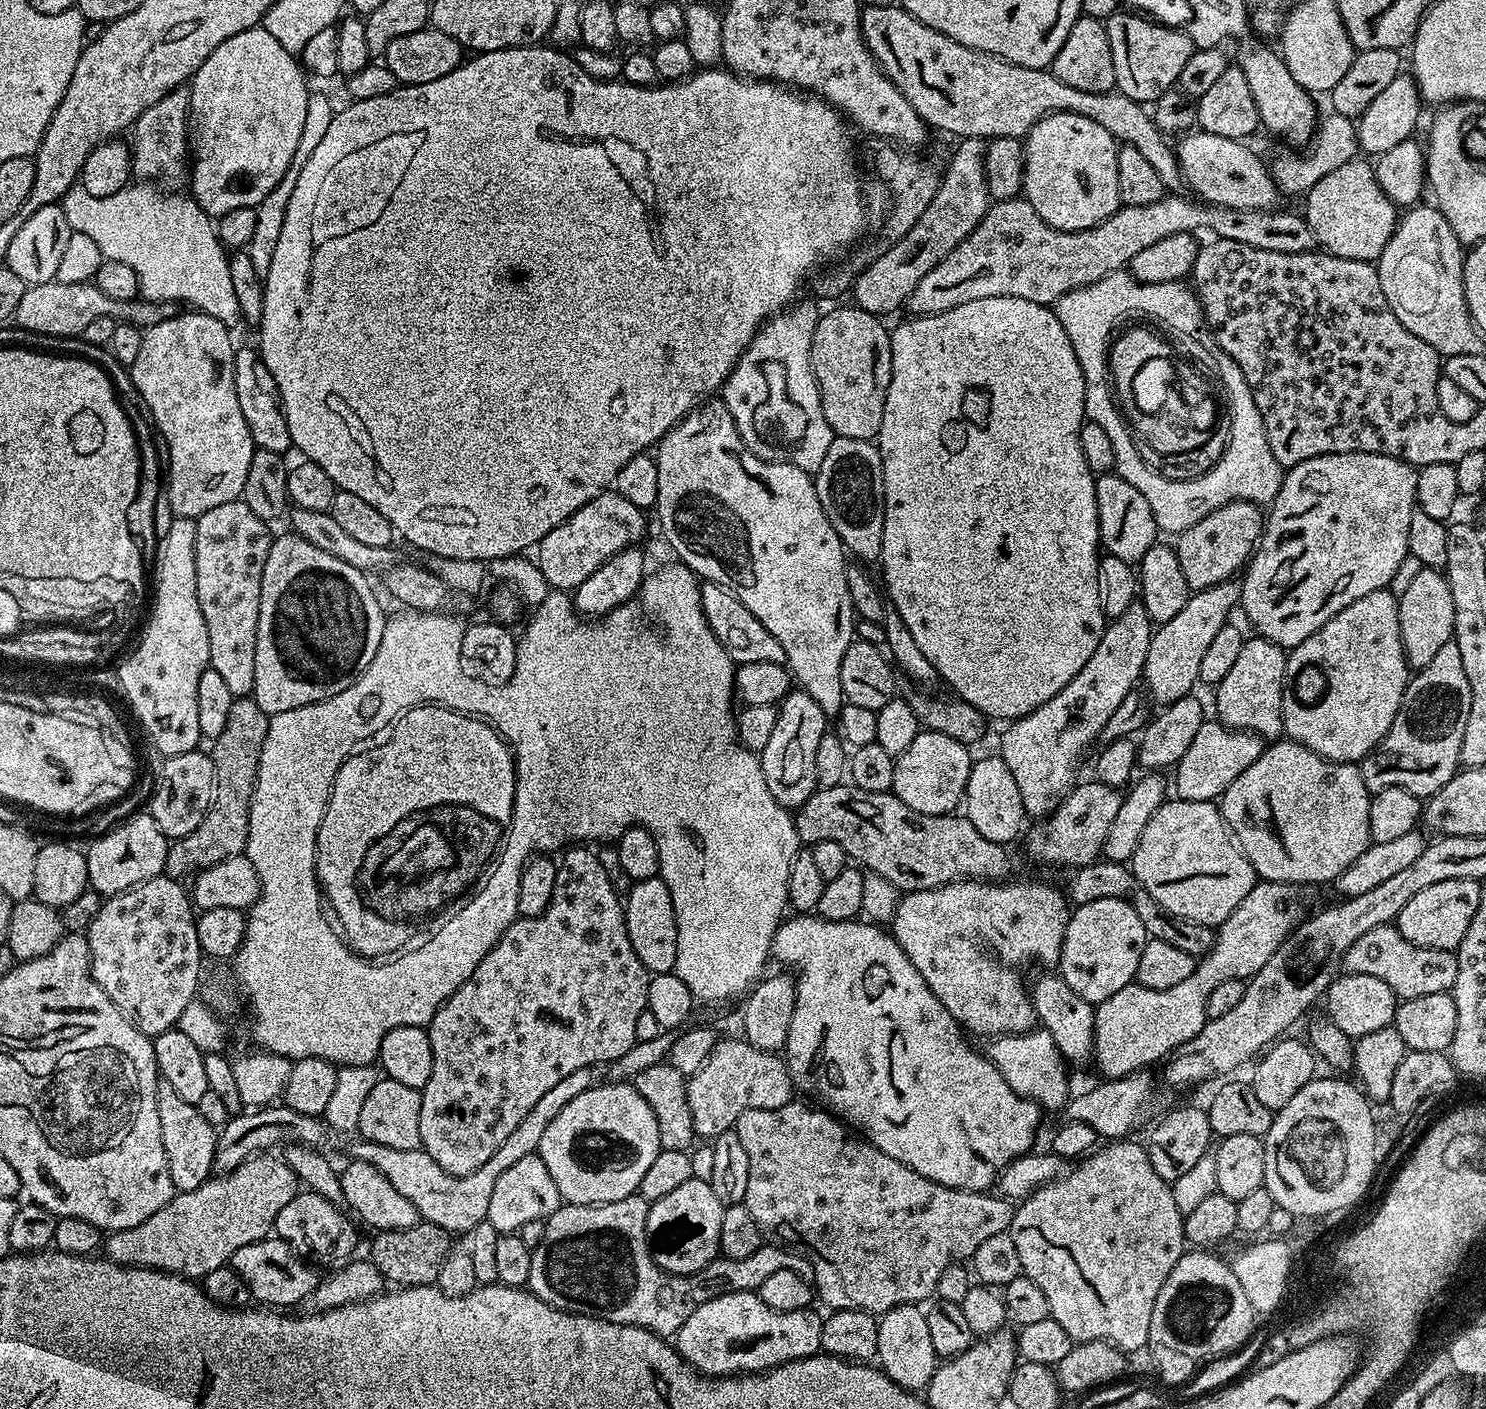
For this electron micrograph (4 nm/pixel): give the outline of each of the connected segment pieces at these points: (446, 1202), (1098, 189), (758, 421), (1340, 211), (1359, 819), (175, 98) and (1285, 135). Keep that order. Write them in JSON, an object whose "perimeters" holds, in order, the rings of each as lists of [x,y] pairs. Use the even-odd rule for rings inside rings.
{"perimeters":[[[[594,1064],[590,1068],[574,1070],[574,1074],[562,1078],[562,1082],[555,1084],[530,1109],[530,1114],[526,1114],[526,1118],[518,1122],[518,1127],[506,1137],[506,1142],[502,1142],[502,1146],[498,1146],[498,1150],[494,1150],[494,1155],[487,1162],[482,1162],[478,1170],[465,1176],[446,1174],[442,1166],[438,1166],[438,1162],[434,1162],[434,1158],[430,1158],[430,1154],[426,1154],[420,1148],[394,1150],[391,1146],[378,1146],[374,1142],[361,1139],[360,1144],[353,1146],[351,1155],[362,1162],[370,1162],[370,1166],[382,1170],[382,1174],[386,1174],[386,1179],[392,1183],[394,1190],[398,1190],[398,1194],[410,1198],[410,1202],[418,1206],[421,1221],[438,1226],[449,1234],[456,1232],[466,1234],[474,1226],[478,1226],[478,1222],[488,1219],[490,1194],[494,1190],[495,1183],[498,1182],[498,1177],[506,1170],[510,1170],[510,1166],[514,1166],[514,1162],[519,1162],[521,1158],[537,1155],[542,1134],[546,1134],[546,1126],[550,1126],[554,1118],[558,1118],[562,1106],[574,1102],[578,1094],[597,1087],[605,1076],[605,1065]]],[[[1052,112],[1043,116],[1028,131],[1022,140],[1024,146],[1024,186],[1023,199],[1038,210],[1046,223],[1058,230],[1077,232],[1093,228],[1100,224],[1116,209],[1121,207],[1118,194],[1118,141],[1106,130],[1106,126],[1098,126],[1098,122],[1090,122],[1090,118],[1082,118],[1082,114],[1073,112]]],[[[793,303],[761,324],[724,381],[722,399],[734,418],[734,426],[738,426],[742,442],[754,455],[763,460],[783,460],[785,464],[798,466],[798,470],[815,474],[826,459],[826,450],[830,450],[834,433],[826,422],[826,414],[822,414],[820,391],[812,373],[810,358],[814,326],[820,321],[821,313],[816,312],[812,304],[800,303]]],[[[1363,158],[1346,162],[1346,166],[1338,166],[1338,170],[1330,170],[1326,178],[1322,178],[1308,193],[1308,200],[1302,207],[1302,215],[1307,220],[1310,230],[1314,230],[1317,245],[1323,251],[1334,256],[1350,258],[1351,260],[1366,260],[1376,262],[1387,244],[1389,236],[1394,234],[1398,221],[1397,205],[1380,188],[1376,181],[1376,170],[1371,163],[1367,164]]],[[[1280,738],[1269,743],[1260,753],[1259,758],[1250,766],[1246,766],[1246,770],[1242,770],[1242,774],[1238,774],[1238,778],[1234,778],[1234,782],[1230,782],[1230,786],[1218,801],[1218,807],[1224,816],[1224,821],[1228,823],[1236,843],[1239,844],[1241,852],[1252,863],[1260,880],[1273,880],[1279,884],[1301,886],[1300,884],[1324,884],[1327,880],[1328,883],[1334,882],[1368,849],[1369,844],[1372,843],[1370,834],[1371,801],[1371,795],[1366,790],[1366,782],[1362,782],[1362,774],[1356,764],[1339,764],[1333,760],[1327,760],[1314,754],[1306,746],[1297,744],[1294,740]]],[[[187,87],[175,88],[154,106],[142,113],[130,129],[132,176],[144,182],[180,180],[186,176],[186,161],[190,156],[188,143],[188,93]]],[[[1244,40],[1236,52],[1235,63],[1242,74],[1246,74],[1246,82],[1254,94],[1254,106],[1258,106],[1263,131],[1281,136],[1288,146],[1307,145],[1318,127],[1316,104],[1312,101],[1315,99],[1313,93],[1294,82],[1294,74],[1290,74],[1279,51],[1275,47],[1267,48],[1256,40]]]]}

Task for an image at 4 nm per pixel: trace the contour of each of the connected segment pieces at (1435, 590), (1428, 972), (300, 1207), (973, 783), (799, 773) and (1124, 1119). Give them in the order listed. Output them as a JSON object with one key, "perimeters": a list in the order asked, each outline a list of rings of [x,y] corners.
{"perimeters":[[[[1421,566],[1417,576],[1410,582],[1406,594],[1398,597],[1398,620],[1404,654],[1408,658],[1408,667],[1419,670],[1432,661],[1442,650],[1442,646],[1453,643],[1456,635],[1454,622],[1454,594],[1450,590],[1450,582],[1439,568]]],[[[1392,924],[1366,930],[1366,934],[1362,934],[1362,938],[1358,938],[1350,950],[1346,950],[1342,968],[1345,973],[1370,974],[1374,978],[1382,978],[1382,982],[1386,982],[1386,986],[1390,986],[1390,990],[1400,1000],[1422,998],[1422,994],[1451,992],[1458,978],[1455,951],[1418,946],[1405,938]]],[[[300,1190],[294,1198],[290,1198],[290,1202],[286,1202],[286,1206],[282,1206],[274,1232],[313,1265],[336,1266],[353,1255],[351,1252],[356,1248],[356,1228],[358,1229],[357,1221],[341,1205],[327,1201],[314,1191]]],[[[999,755],[984,756],[975,761],[968,775],[966,790],[962,801],[963,815],[982,834],[982,838],[990,838],[990,842],[1011,845],[1011,840],[1020,832],[1026,821],[1026,813],[1022,806],[1022,793],[1018,790],[1018,782],[1014,782],[1014,774],[1001,760]]],[[[793,690],[780,701],[774,734],[770,734],[770,742],[766,742],[759,757],[766,786],[770,786],[770,794],[782,807],[798,809],[816,791],[818,785],[814,774],[814,758],[818,742],[822,742],[829,731],[828,724],[830,720],[824,715],[822,706],[818,706],[818,702],[814,702],[814,698],[810,698],[810,694],[802,690]]],[[[1141,1070],[1117,1080],[1105,1079],[1100,1082],[1104,1084],[1096,1084],[1093,1088],[1086,1089],[1081,1096],[1073,1095],[1066,1105],[1067,1119],[1086,1122],[1086,1126],[1093,1127],[1097,1137],[1108,1142],[1131,1137],[1135,1128],[1149,1123],[1148,1111],[1151,1110],[1152,1099],[1156,1096],[1156,1088],[1152,1085],[1152,1074],[1151,1071]]]]}

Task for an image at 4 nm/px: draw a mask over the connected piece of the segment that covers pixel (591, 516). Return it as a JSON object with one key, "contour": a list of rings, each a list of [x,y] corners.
{"contour":[[[614,490],[600,492],[586,502],[566,522],[554,526],[546,538],[542,538],[534,552],[537,566],[542,570],[549,589],[575,590],[602,562],[626,547],[635,545],[644,532],[645,513],[634,502],[626,502],[622,494]]]}

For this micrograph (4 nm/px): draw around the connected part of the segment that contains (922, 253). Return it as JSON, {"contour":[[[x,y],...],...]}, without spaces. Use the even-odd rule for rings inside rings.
{"contour":[[[966,136],[952,152],[952,161],[948,169],[943,169],[940,188],[934,194],[933,201],[926,208],[918,222],[900,240],[893,240],[881,251],[872,264],[865,267],[854,283],[856,290],[855,307],[873,312],[881,318],[895,308],[903,309],[908,296],[962,242],[975,230],[990,207],[990,197],[986,186],[984,169],[985,141],[978,136]]]}

